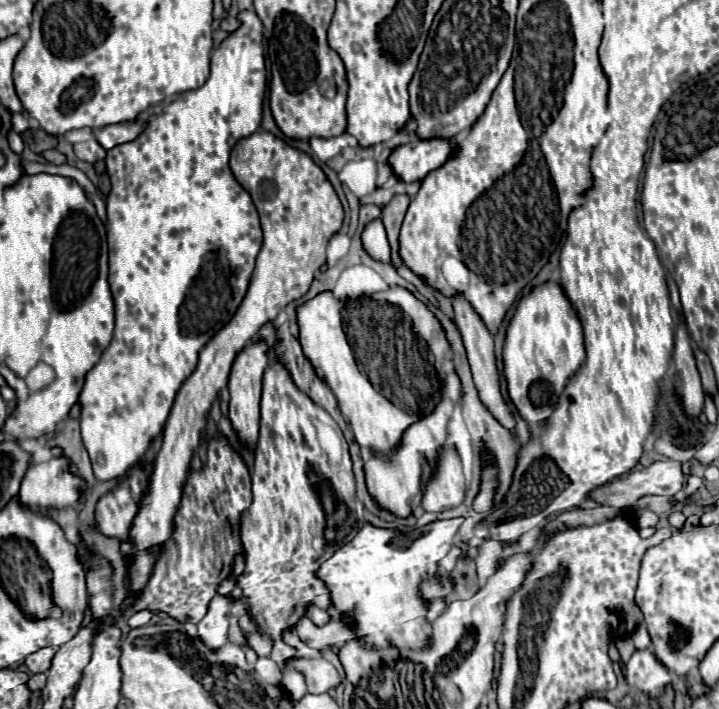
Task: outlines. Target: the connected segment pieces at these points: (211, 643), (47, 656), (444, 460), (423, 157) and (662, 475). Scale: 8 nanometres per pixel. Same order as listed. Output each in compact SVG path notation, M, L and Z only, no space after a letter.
M216 595L208 605L208 613L198 623L198 633L210 649L222 647L228 639L228 615L226 613L230 613L230 607L232 607L230 597Z
M44 647L36 653L32 653L30 657L26 657L26 667L30 673L44 673L50 669L50 663L52 663L52 657L58 649L54 647Z
M442 447L438 453L438 465L426 483L422 507L424 511L444 511L458 507L466 495L466 479L462 463L452 447Z
M414 137L410 139L410 143L396 147L390 153L388 163L400 181L412 183L422 181L430 171L438 169L452 151L454 149L444 139L422 141Z
M656 461L644 469L634 469L630 473L612 479L602 485L602 489L592 489L588 499L598 505L622 507L632 505L644 495L674 495L684 485L684 473L680 461Z

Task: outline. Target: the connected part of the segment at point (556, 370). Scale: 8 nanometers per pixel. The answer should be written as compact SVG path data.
M546 281L520 299L506 331L504 375L508 381L508 395L526 421L544 421L554 411L552 403L546 401L536 405L530 399L530 385L546 381L552 385L552 395L558 397L566 381L578 371L578 365L582 365L584 357L584 337L578 313L558 283Z

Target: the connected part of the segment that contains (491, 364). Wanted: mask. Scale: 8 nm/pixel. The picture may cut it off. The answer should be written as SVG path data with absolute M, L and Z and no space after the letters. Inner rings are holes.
M452 297L452 305L454 305L454 313L456 313L456 325L462 333L462 341L464 341L464 347L466 347L466 355L468 355L468 363L470 363L470 369L472 369L472 379L474 379L474 385L478 389L478 397L480 401L486 405L486 409L494 415L494 419L506 427L512 435L514 429L516 429L516 421L512 417L512 411L510 407L506 405L502 393L500 393L500 377L498 377L498 369L496 369L496 355L494 355L494 339L490 335L490 331L486 329L486 325L482 325L482 319L474 313L472 305L462 297Z

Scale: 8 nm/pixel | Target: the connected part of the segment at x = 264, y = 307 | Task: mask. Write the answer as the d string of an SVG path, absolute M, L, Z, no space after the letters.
M260 129L246 139L240 139L232 149L230 169L234 179L250 193L258 209L264 231L264 243L256 257L250 289L242 305L238 307L238 313L202 349L198 367L180 387L172 411L168 415L162 449L154 459L148 477L148 487L144 489L144 497L140 499L138 513L128 533L132 549L130 563L124 575L126 597L122 609L114 613L116 621L126 609L134 605L136 597L146 587L160 547L174 531L174 515L180 507L182 489L190 473L192 455L204 439L206 417L210 413L210 407L216 401L220 389L224 389L228 383L232 361L252 341L252 337L260 331L264 323L274 321L280 309L284 309L290 301L300 299L308 291L316 271L326 263L328 239L342 227L344 221L342 203L326 173L312 161L308 153L290 147L286 141L278 139L268 131Z

